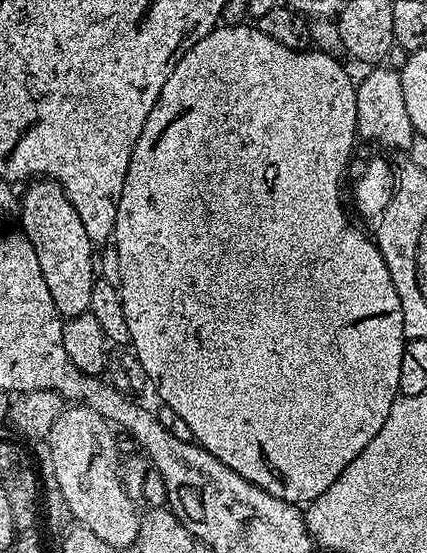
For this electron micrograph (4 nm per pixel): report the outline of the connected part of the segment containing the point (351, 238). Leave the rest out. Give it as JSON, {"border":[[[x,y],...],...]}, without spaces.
{"border":[[[244,22],[237,25],[216,26],[212,32],[205,34],[197,46],[193,46],[173,66],[173,74],[161,86],[161,94],[157,94],[157,102],[153,102],[153,110],[149,110],[149,118],[145,118],[145,126],[141,126],[141,138],[137,138],[137,146],[133,146],[133,158],[129,158],[129,170],[125,174],[125,186],[121,190],[121,202],[117,206],[117,222],[115,223],[115,235],[113,247],[117,250],[119,259],[119,300],[123,303],[123,324],[127,327],[127,336],[131,339],[133,355],[140,360],[141,366],[145,368],[148,381],[153,385],[153,392],[163,399],[162,403],[169,410],[178,414],[189,430],[195,435],[194,443],[213,454],[225,466],[229,466],[241,478],[245,478],[251,484],[256,484],[261,490],[273,494],[273,498],[281,498],[285,502],[296,506],[306,506],[312,500],[316,500],[333,482],[337,482],[337,474],[369,446],[377,438],[377,430],[385,426],[385,418],[389,418],[389,406],[393,406],[396,396],[399,395],[399,379],[401,378],[401,354],[405,337],[403,335],[403,315],[401,314],[401,300],[397,298],[397,292],[393,290],[392,279],[380,258],[379,248],[374,239],[363,232],[358,232],[353,225],[347,221],[343,213],[343,200],[339,197],[339,183],[343,180],[343,171],[347,168],[347,159],[351,156],[351,147],[357,144],[357,104],[355,102],[356,81],[339,65],[340,61],[334,56],[325,54],[318,50],[300,50],[281,46],[281,42],[273,42],[269,34],[261,34],[257,26]]]}

